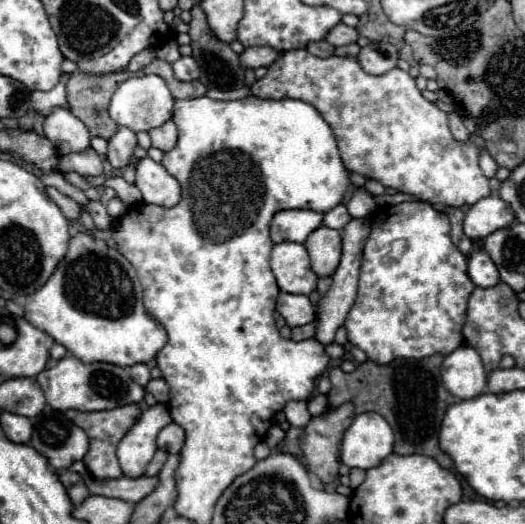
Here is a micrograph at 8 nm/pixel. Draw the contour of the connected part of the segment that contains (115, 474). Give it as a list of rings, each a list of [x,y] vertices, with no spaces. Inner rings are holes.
[[[125,405],[125,407],[115,407],[109,411],[99,411],[99,413],[83,413],[83,411],[67,411],[65,413],[75,425],[83,427],[83,431],[87,431],[89,435],[89,453],[85,455],[83,463],[87,465],[89,473],[95,475],[97,479],[119,479],[123,477],[123,471],[119,467],[115,449],[117,443],[121,441],[121,437],[129,431],[129,427],[137,421],[137,417],[141,415],[141,409],[137,405]]]

